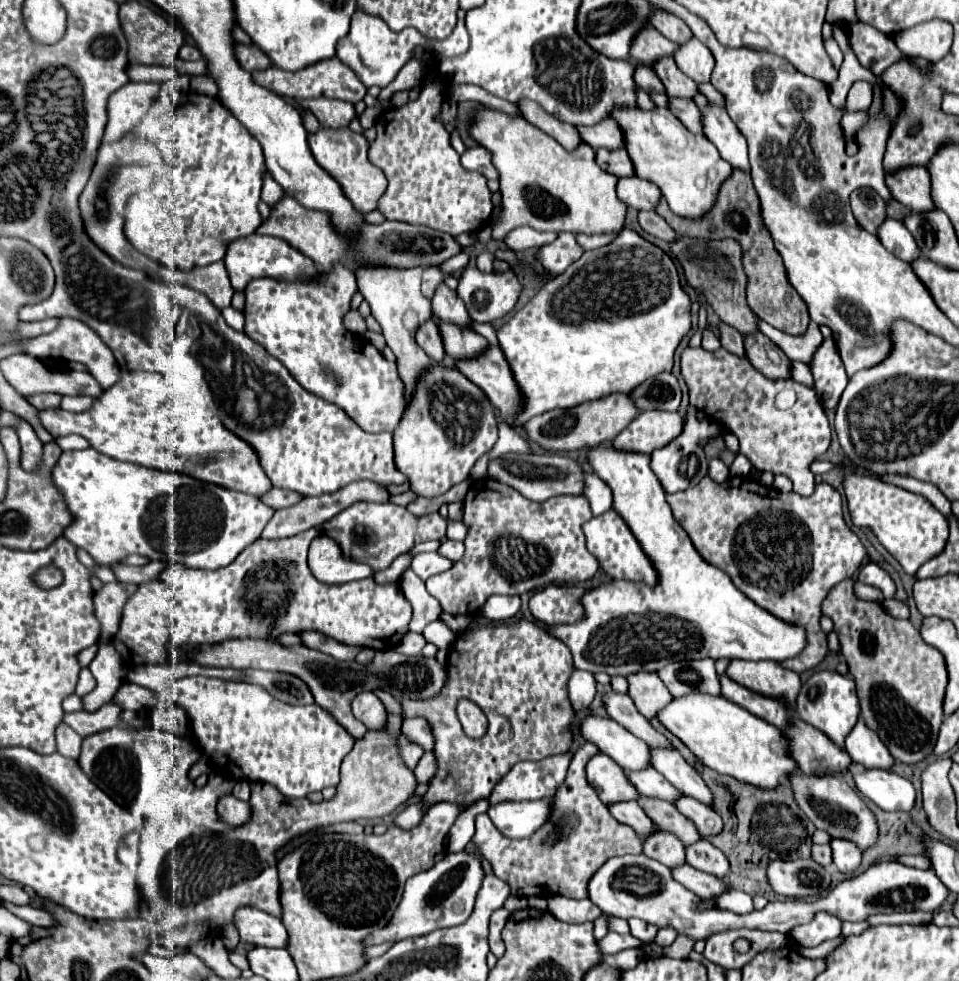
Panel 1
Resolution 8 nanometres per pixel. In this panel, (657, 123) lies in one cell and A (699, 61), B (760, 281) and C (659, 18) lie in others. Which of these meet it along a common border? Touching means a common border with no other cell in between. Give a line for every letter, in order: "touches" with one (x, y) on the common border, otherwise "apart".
A: apart
B: touches (706, 212)
C: apart

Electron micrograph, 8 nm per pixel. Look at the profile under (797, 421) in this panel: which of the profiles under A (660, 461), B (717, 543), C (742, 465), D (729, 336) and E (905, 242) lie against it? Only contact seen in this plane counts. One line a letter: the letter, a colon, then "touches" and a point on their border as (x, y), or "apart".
A: touches (715, 422)
B: touches (804, 496)
C: touches (748, 457)
D: touches (732, 352)
E: apart

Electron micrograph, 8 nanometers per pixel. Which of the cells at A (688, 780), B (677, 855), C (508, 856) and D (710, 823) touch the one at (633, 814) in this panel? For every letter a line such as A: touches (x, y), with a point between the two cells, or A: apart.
A: apart
B: touches (648, 834)
C: touches (622, 823)
D: apart

